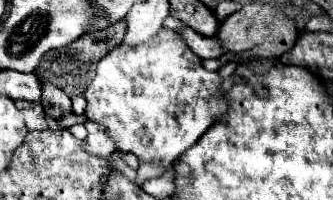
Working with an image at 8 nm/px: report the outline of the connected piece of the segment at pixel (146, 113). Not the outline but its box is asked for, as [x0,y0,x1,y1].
[84,29,228,167]

